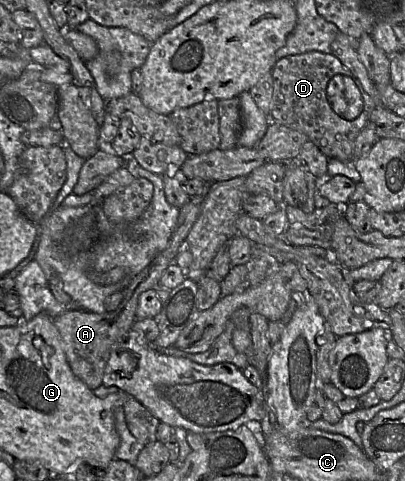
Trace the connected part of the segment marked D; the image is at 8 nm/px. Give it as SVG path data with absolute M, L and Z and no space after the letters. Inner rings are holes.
M310 51L277 60L272 69L273 97L271 115L282 125L306 134L309 140L329 159L343 162L356 161L354 159L354 143L369 122L371 111L376 108L374 100L365 92L361 83L332 53ZM335 75L345 75L353 78L363 99L363 110L351 121L337 115L327 100L327 85Z

